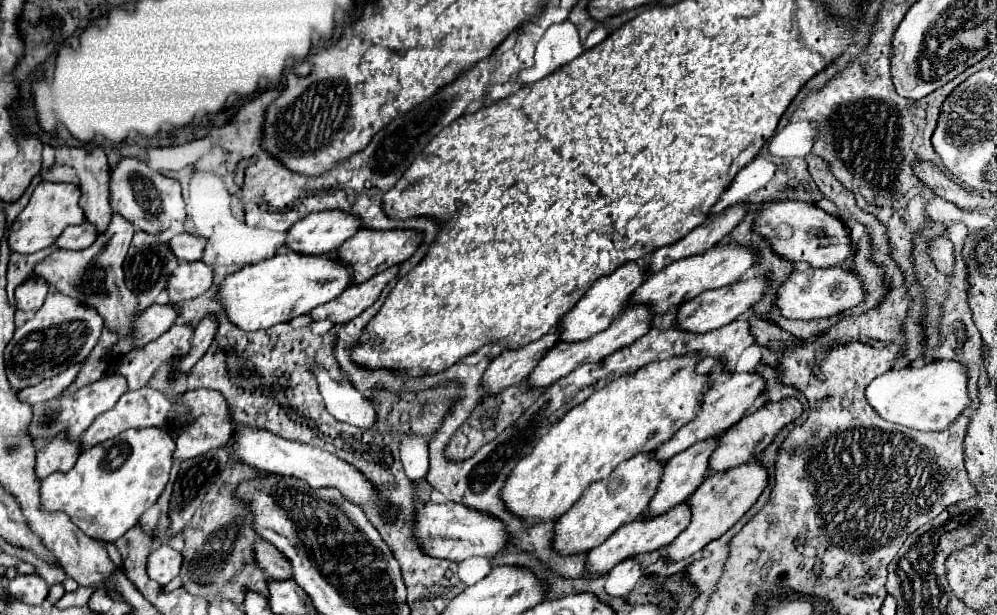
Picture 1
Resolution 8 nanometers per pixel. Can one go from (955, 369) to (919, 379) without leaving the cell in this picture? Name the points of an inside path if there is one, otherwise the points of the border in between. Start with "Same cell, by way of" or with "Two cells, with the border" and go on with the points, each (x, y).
Same cell, by way of (937, 376)

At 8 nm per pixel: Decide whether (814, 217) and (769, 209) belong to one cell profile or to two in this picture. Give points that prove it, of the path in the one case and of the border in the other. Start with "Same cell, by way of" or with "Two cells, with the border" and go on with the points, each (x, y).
Same cell, by way of (792, 221)

